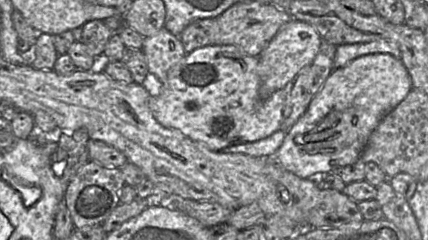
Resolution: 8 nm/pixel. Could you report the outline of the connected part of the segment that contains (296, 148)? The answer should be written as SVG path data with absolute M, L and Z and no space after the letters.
M387 53L363 55L342 68L334 69L311 100L306 112L286 132L275 159L285 169L304 179L315 173L334 174L336 168L361 159L372 132L381 120L405 99L412 88L411 77L402 61Z

